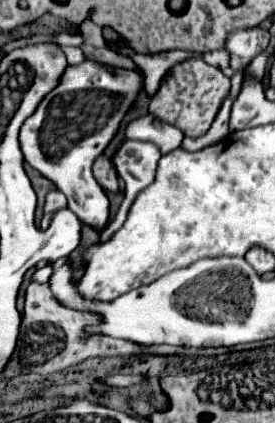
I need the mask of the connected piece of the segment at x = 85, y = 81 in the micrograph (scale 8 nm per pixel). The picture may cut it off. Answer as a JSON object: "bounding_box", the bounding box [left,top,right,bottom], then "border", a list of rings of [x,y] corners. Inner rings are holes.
{"bounding_box":[19,46,143,230],"border":[[[71,46],[63,50],[67,54],[67,62],[77,66],[65,68],[59,84],[23,122],[19,132],[21,152],[25,160],[41,172],[41,176],[49,178],[67,196],[69,210],[73,210],[81,222],[101,230],[109,220],[109,200],[93,178],[91,166],[113,140],[121,120],[143,90],[143,74],[123,68],[115,68],[111,72],[103,64],[83,60],[81,48]]]}

